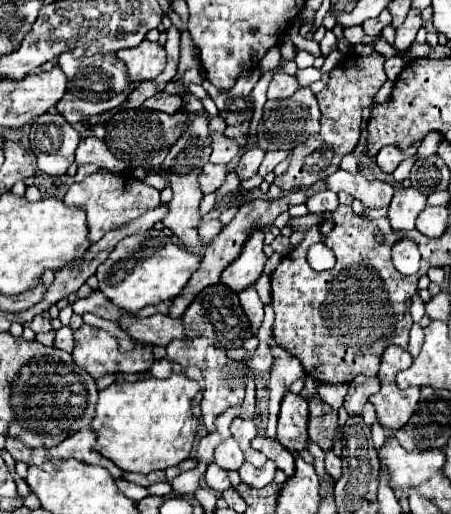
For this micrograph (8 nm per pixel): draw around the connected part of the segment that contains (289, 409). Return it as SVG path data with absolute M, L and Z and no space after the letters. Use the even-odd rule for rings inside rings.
M291 391L285 393L279 411L277 439L289 451L301 451L307 443L307 401Z

